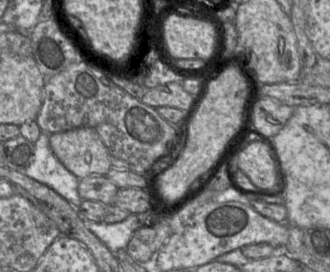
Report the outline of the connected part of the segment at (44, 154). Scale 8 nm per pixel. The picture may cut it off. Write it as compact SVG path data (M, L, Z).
M41 132L38 140L34 143L34 159L25 169L24 174L53 189L78 208L82 201L78 193L80 179L55 156L49 144L50 134L52 133Z

